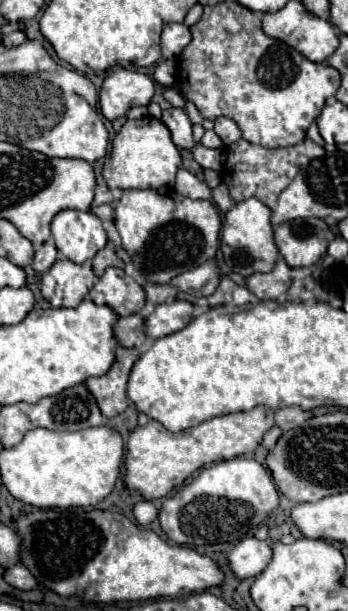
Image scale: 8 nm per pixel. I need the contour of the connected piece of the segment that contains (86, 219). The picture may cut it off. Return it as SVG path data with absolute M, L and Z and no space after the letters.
M59 211L51 223L51 233L57 251L75 263L91 261L107 243L107 233L101 219L91 211Z

